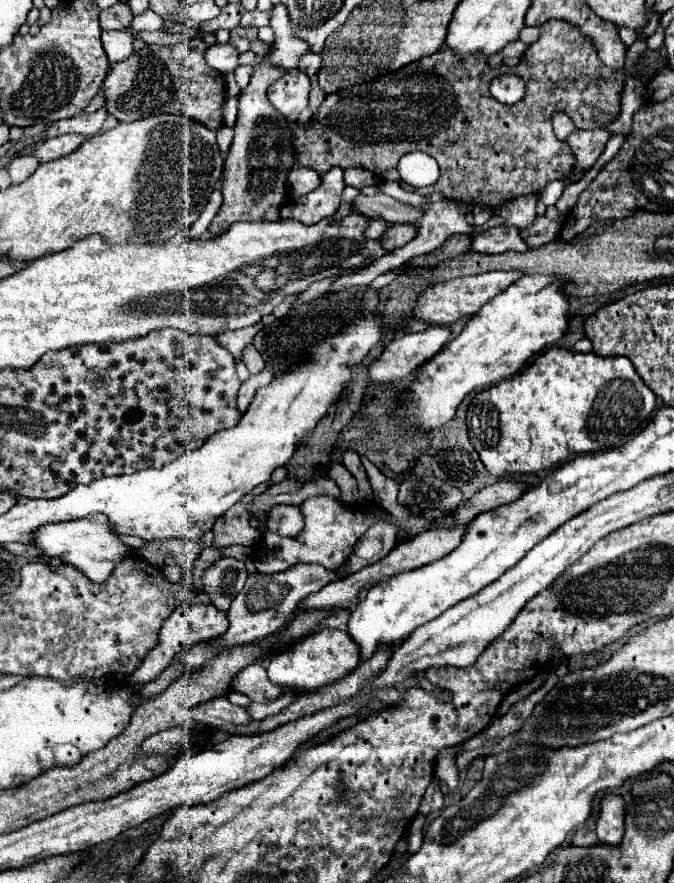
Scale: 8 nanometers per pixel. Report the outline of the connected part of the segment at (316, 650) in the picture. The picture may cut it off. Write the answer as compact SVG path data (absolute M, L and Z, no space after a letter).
M322 629L312 633L288 649L272 655L268 665L268 679L280 687L306 687L316 689L340 679L340 675L348 675L356 667L356 643L348 639L346 633L338 629Z

